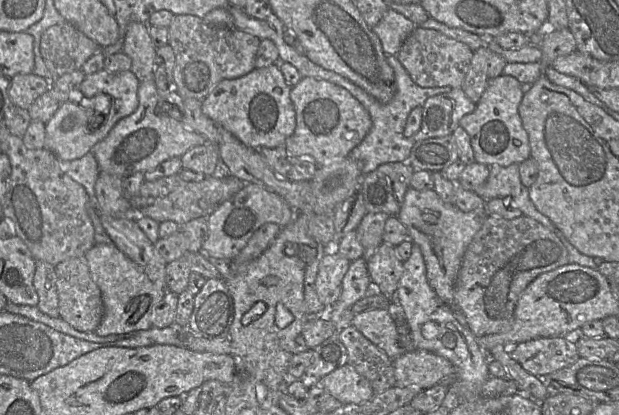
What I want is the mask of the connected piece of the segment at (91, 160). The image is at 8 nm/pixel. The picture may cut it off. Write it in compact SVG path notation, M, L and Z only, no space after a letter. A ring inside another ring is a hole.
M92 151L75 160L60 160L59 165L64 173L86 189L91 204L94 204L95 183L100 169Z

